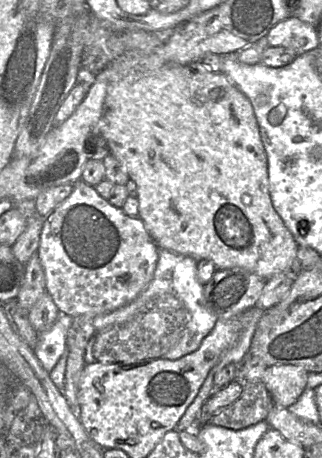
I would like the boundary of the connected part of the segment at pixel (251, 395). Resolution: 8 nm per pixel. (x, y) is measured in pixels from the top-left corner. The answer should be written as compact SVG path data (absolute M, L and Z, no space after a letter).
M243 381L240 397L231 405L214 414L207 424L232 430L245 429L265 421L274 402L261 381Z

